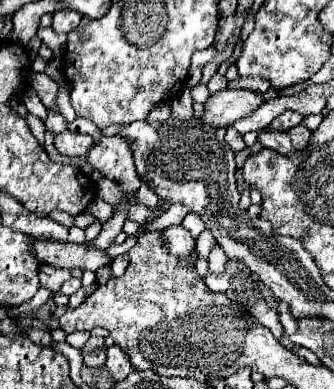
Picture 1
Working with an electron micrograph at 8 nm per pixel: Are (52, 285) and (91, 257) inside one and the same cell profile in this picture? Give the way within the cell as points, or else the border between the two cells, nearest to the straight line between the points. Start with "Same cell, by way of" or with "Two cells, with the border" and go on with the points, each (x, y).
Two cells, with the border (39, 265), (48, 265), (53, 266), (54, 268), (61, 268), (71, 271)

